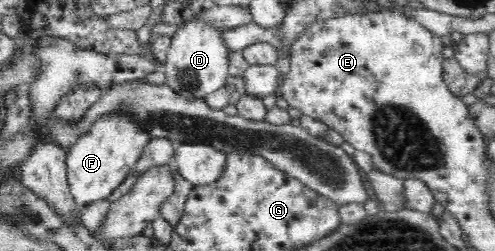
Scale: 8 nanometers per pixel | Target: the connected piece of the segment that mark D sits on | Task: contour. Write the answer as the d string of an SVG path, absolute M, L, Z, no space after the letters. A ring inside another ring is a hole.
M195 18L179 27L173 34L162 70L166 74L167 86L175 93L192 101L203 99L225 86L227 76L230 75L228 73L230 63L227 57L230 50L223 45L223 39L219 34L221 34L219 29L201 23Z

